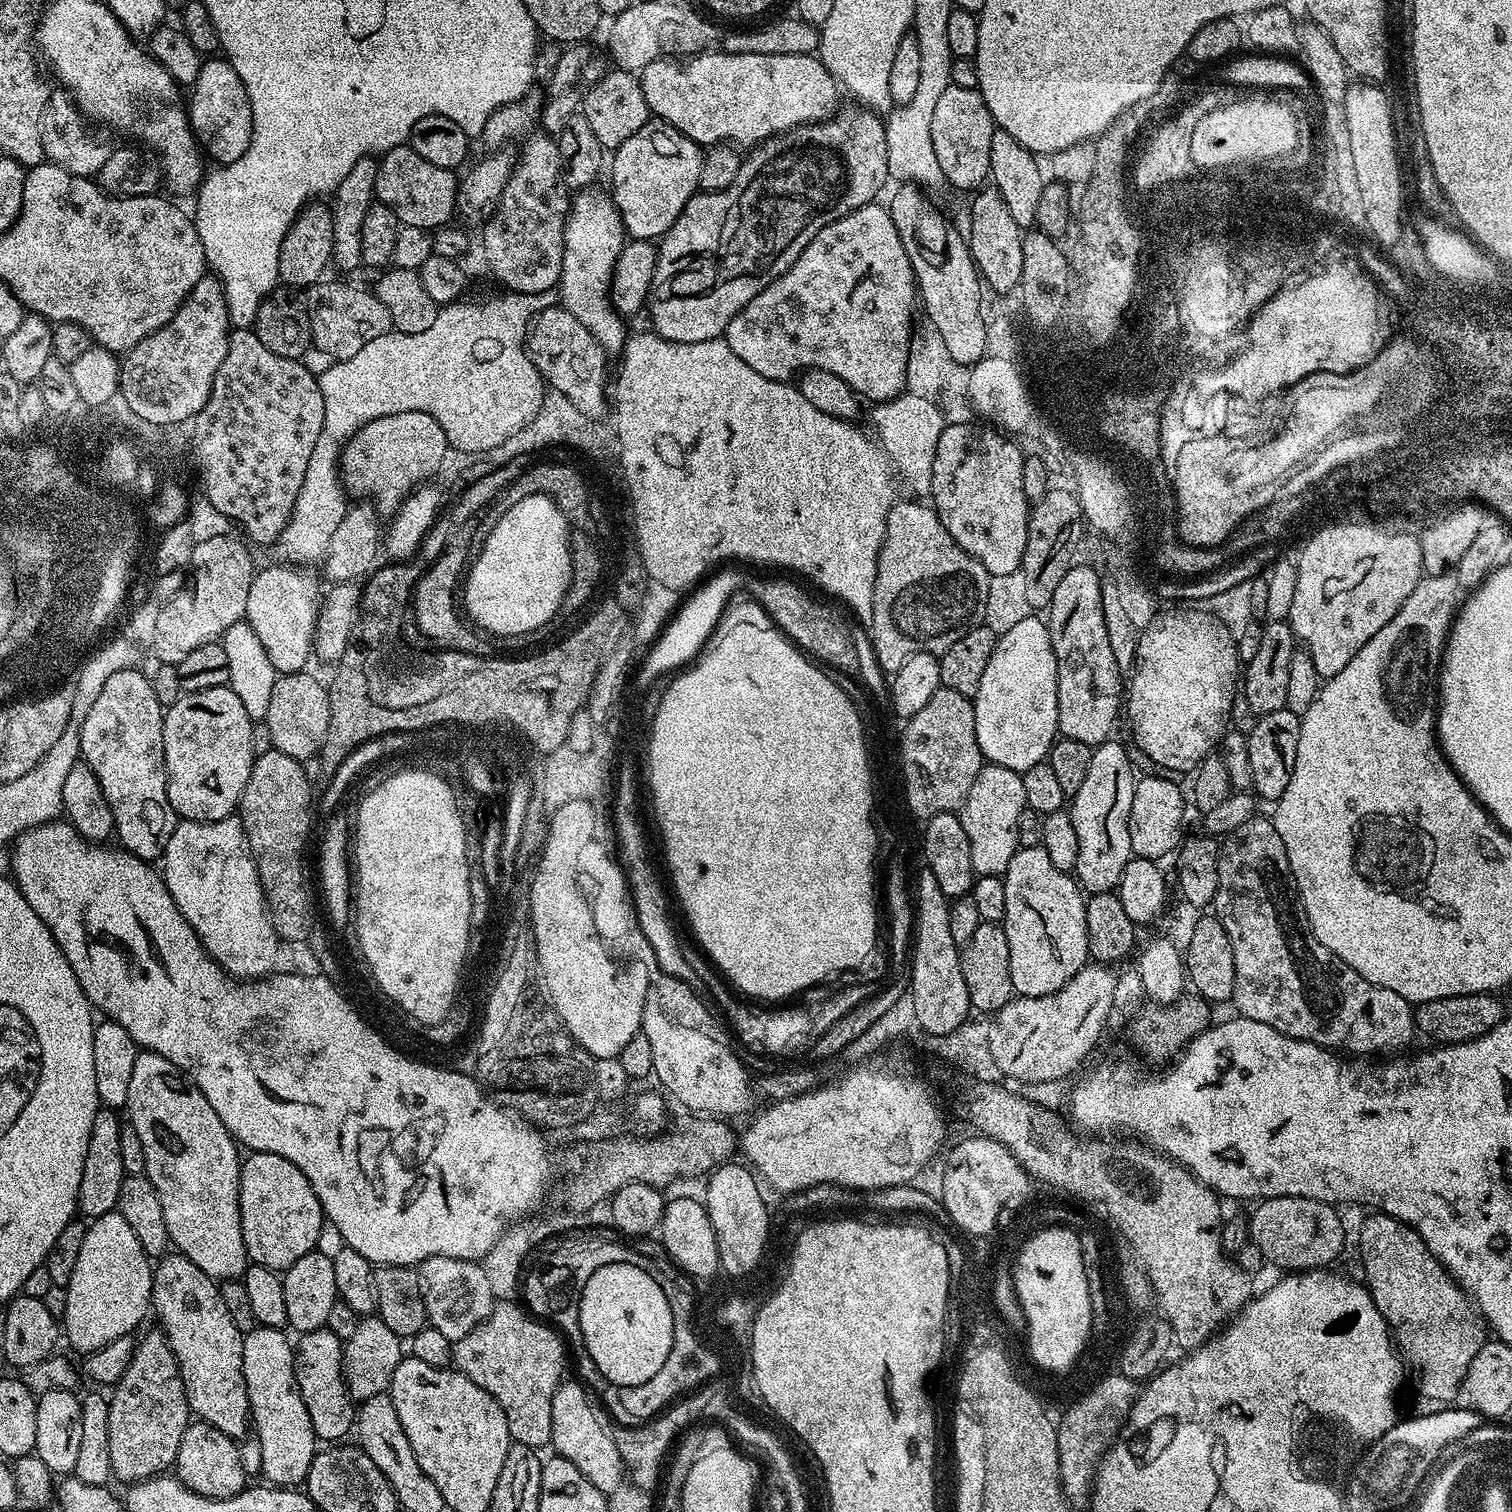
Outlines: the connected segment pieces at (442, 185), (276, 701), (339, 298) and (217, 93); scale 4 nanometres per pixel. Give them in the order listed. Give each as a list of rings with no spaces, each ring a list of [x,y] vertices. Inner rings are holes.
[[[410,146],[391,148],[378,160],[376,200],[385,204],[400,219],[401,225],[410,228],[437,230],[457,215],[456,190],[458,176],[451,168],[433,166]]]
[[[301,670],[277,675],[274,694],[270,694],[270,710],[266,710],[262,721],[270,730],[273,749],[282,754],[290,754],[290,758],[301,762],[311,761],[319,753],[322,742],[326,738],[326,730],[330,730],[330,698],[325,681],[315,680],[306,673],[307,671]]]
[[[321,279],[306,292],[308,317],[312,327],[312,342],[333,361],[354,358],[366,342],[374,342],[382,334],[393,331],[390,310],[382,306],[375,291],[355,288],[352,284],[343,284],[340,280]]]
[[[205,59],[197,80],[190,85],[192,97],[186,103],[188,123],[192,126],[192,134],[196,137],[201,149],[209,157],[216,159],[217,165],[229,164],[250,146],[252,137],[252,111],[250,98],[246,94],[246,86],[242,78],[238,78],[238,70],[228,64],[227,59]]]

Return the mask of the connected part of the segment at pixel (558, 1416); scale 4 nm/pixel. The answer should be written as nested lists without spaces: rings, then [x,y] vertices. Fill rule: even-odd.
[[[571,1378],[567,1379],[560,1384],[551,1400],[552,1442],[550,1446],[557,1455],[578,1466],[578,1470],[598,1488],[600,1493],[610,1496],[624,1481],[626,1469],[609,1429],[606,1430],[590,1402],[585,1385],[580,1384],[572,1381]]]

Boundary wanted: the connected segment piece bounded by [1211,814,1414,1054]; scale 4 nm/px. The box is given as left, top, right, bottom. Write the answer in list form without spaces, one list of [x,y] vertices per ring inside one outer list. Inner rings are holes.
[[[1253,816],[1223,837],[1218,858],[1218,890],[1211,902],[1214,915],[1225,927],[1233,947],[1236,977],[1231,1003],[1236,1004],[1235,1011],[1254,1022],[1266,1022],[1266,1026],[1274,1026],[1274,1030],[1290,1038],[1348,1052],[1344,1054],[1392,1052],[1406,1047],[1414,1037],[1413,1005],[1402,994],[1394,994],[1394,990],[1366,982],[1358,970],[1346,966],[1342,958],[1333,956],[1314,938],[1294,887],[1286,846],[1282,846],[1282,838],[1271,819],[1263,820],[1262,816]]]

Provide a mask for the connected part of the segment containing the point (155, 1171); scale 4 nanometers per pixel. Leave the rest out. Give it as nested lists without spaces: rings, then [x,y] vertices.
[[[147,1050],[137,1051],[134,1071],[130,1077],[130,1094],[126,1113],[132,1119],[131,1131],[142,1142],[144,1175],[154,1186],[158,1202],[162,1202],[162,1214],[166,1218],[169,1241],[179,1255],[190,1258],[202,1274],[223,1282],[243,1277],[248,1267],[248,1251],[242,1238],[240,1221],[240,1166],[242,1152],[232,1135],[222,1126],[222,1118],[214,1114],[214,1106],[206,1102],[206,1094],[188,1079],[174,1062],[162,1058],[162,1054]]]

